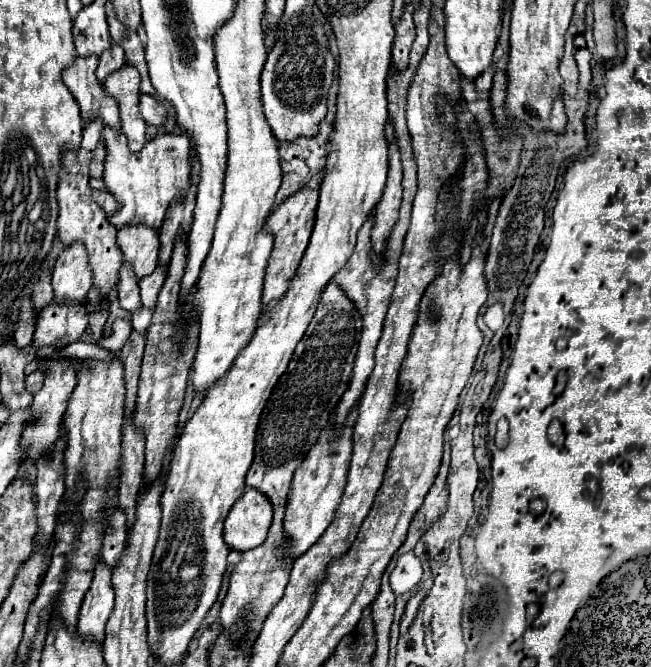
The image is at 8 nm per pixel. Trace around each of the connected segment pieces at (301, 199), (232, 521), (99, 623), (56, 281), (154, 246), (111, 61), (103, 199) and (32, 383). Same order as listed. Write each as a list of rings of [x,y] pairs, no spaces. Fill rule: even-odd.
[[[301,188],[293,196],[289,196],[283,204],[275,208],[275,212],[267,220],[267,232],[275,236],[275,246],[267,264],[265,272],[265,286],[263,286],[263,308],[267,308],[269,302],[279,300],[289,286],[289,280],[297,274],[297,266],[305,254],[305,248],[309,244],[309,236],[313,232],[315,224],[315,210],[317,210],[317,200],[319,200],[319,188]]]
[[[249,488],[231,508],[227,520],[225,520],[225,544],[231,550],[251,550],[255,546],[261,546],[267,538],[269,526],[273,518],[273,506],[269,500]]]
[[[99,558],[99,568],[95,568],[95,576],[91,588],[87,590],[87,596],[83,598],[77,622],[79,634],[93,636],[97,642],[103,642],[105,638],[105,624],[111,616],[115,600],[109,582],[111,582],[111,568],[107,568],[107,564],[103,564],[103,558]]]
[[[69,244],[61,250],[53,268],[53,290],[57,300],[85,302],[91,290],[91,268],[87,268],[87,248]]]
[[[127,224],[127,228],[117,228],[117,244],[123,252],[125,262],[133,264],[137,278],[149,276],[159,264],[159,232],[147,228],[147,224]]]
[[[113,44],[111,48],[107,48],[103,54],[101,54],[101,60],[99,60],[99,68],[97,68],[97,76],[99,80],[103,82],[111,72],[119,70],[125,66],[125,52],[123,48],[119,48],[117,44]]]
[[[93,190],[93,200],[107,212],[107,216],[111,216],[119,208],[119,202],[107,190]]]
[[[39,368],[37,372],[33,372],[33,374],[29,374],[27,380],[25,380],[25,388],[27,388],[31,394],[35,394],[35,392],[41,388],[41,384],[43,384],[43,370],[41,370],[41,368]]]

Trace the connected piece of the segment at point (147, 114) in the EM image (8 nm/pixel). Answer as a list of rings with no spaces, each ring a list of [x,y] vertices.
[[[141,94],[141,116],[147,124],[153,124],[157,128],[165,126],[167,122],[167,108],[153,96],[147,96],[147,94]]]

